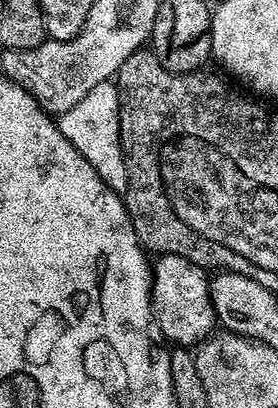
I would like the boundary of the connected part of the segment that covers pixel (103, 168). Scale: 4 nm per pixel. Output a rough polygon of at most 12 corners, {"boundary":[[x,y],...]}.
{"boundary":[[101,82],[58,131],[106,185],[126,189],[118,88]]}

